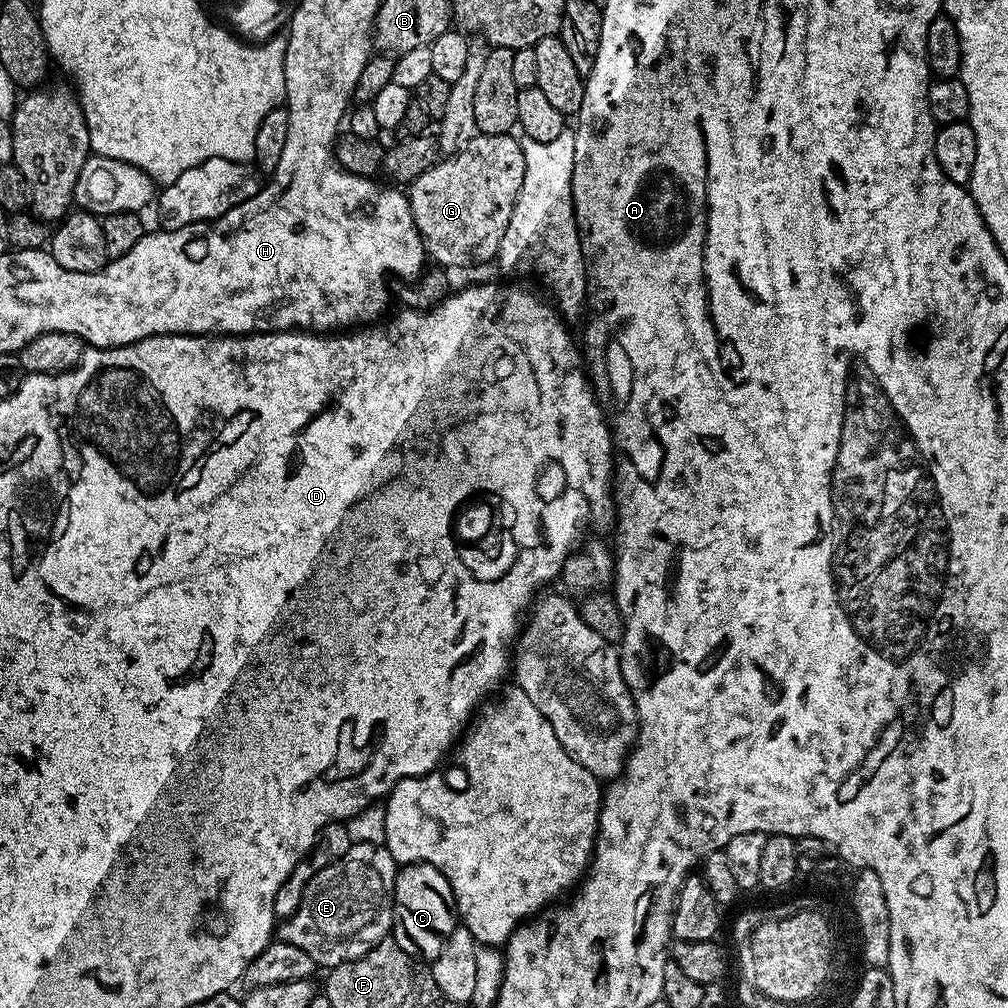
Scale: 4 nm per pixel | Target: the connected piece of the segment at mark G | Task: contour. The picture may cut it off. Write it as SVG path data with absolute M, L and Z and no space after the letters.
M512 134L502 136L476 135L461 152L444 156L433 168L426 170L420 177L407 185L406 195L414 222L424 240L424 251L432 256L437 265L445 270L452 268L476 268L479 264L488 264L500 254L502 234L510 226L510 214L518 194L522 190L522 178L526 170L524 151L520 140Z

